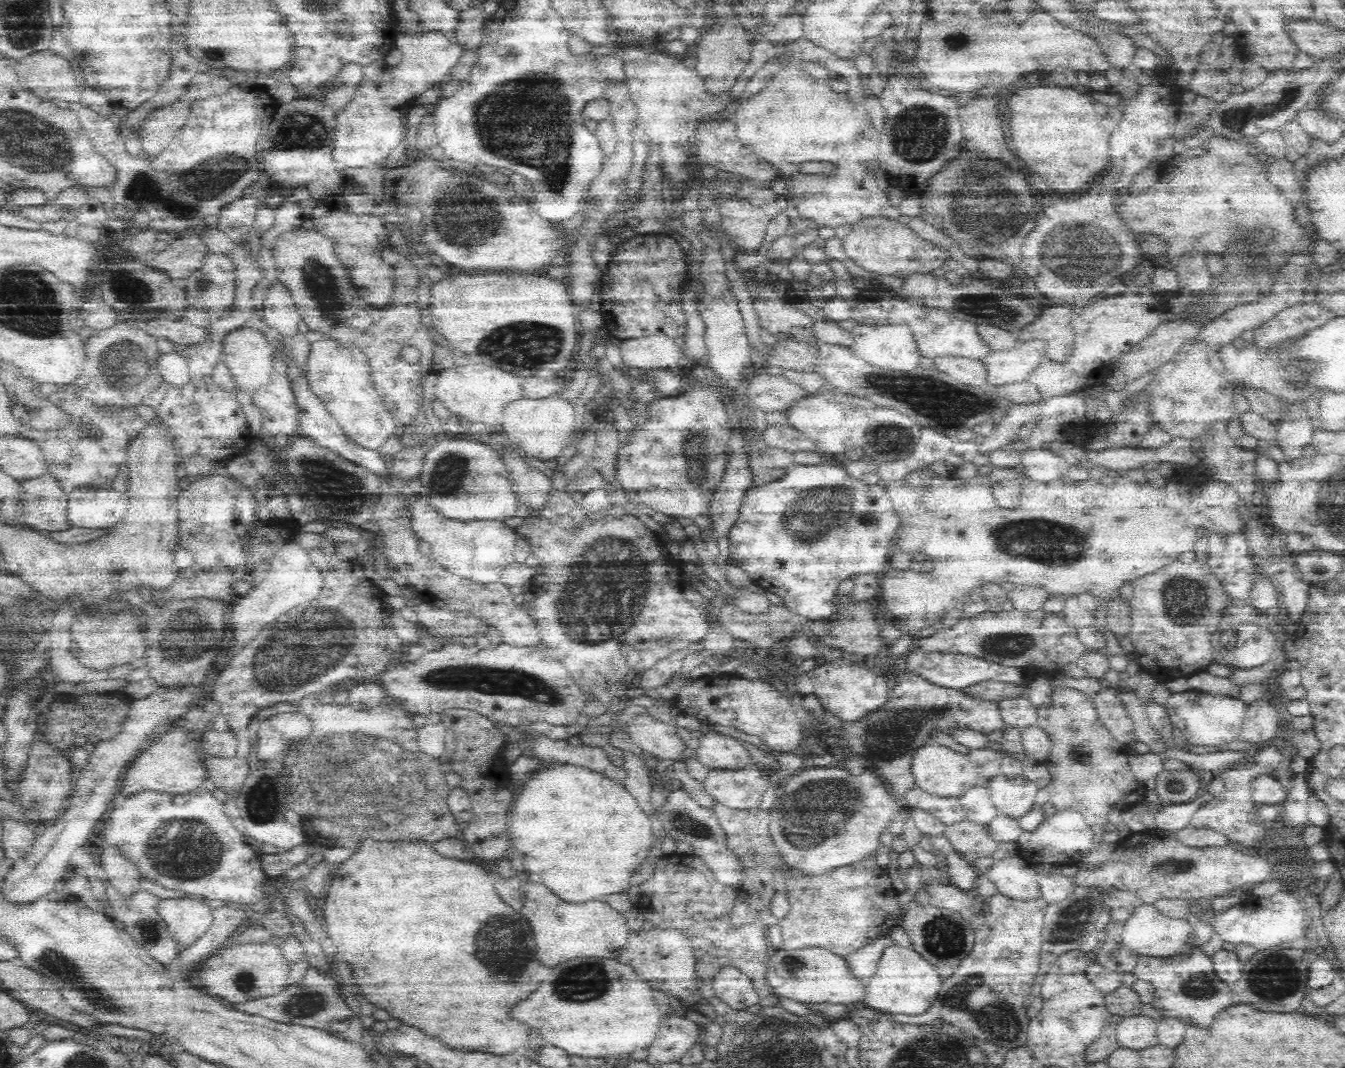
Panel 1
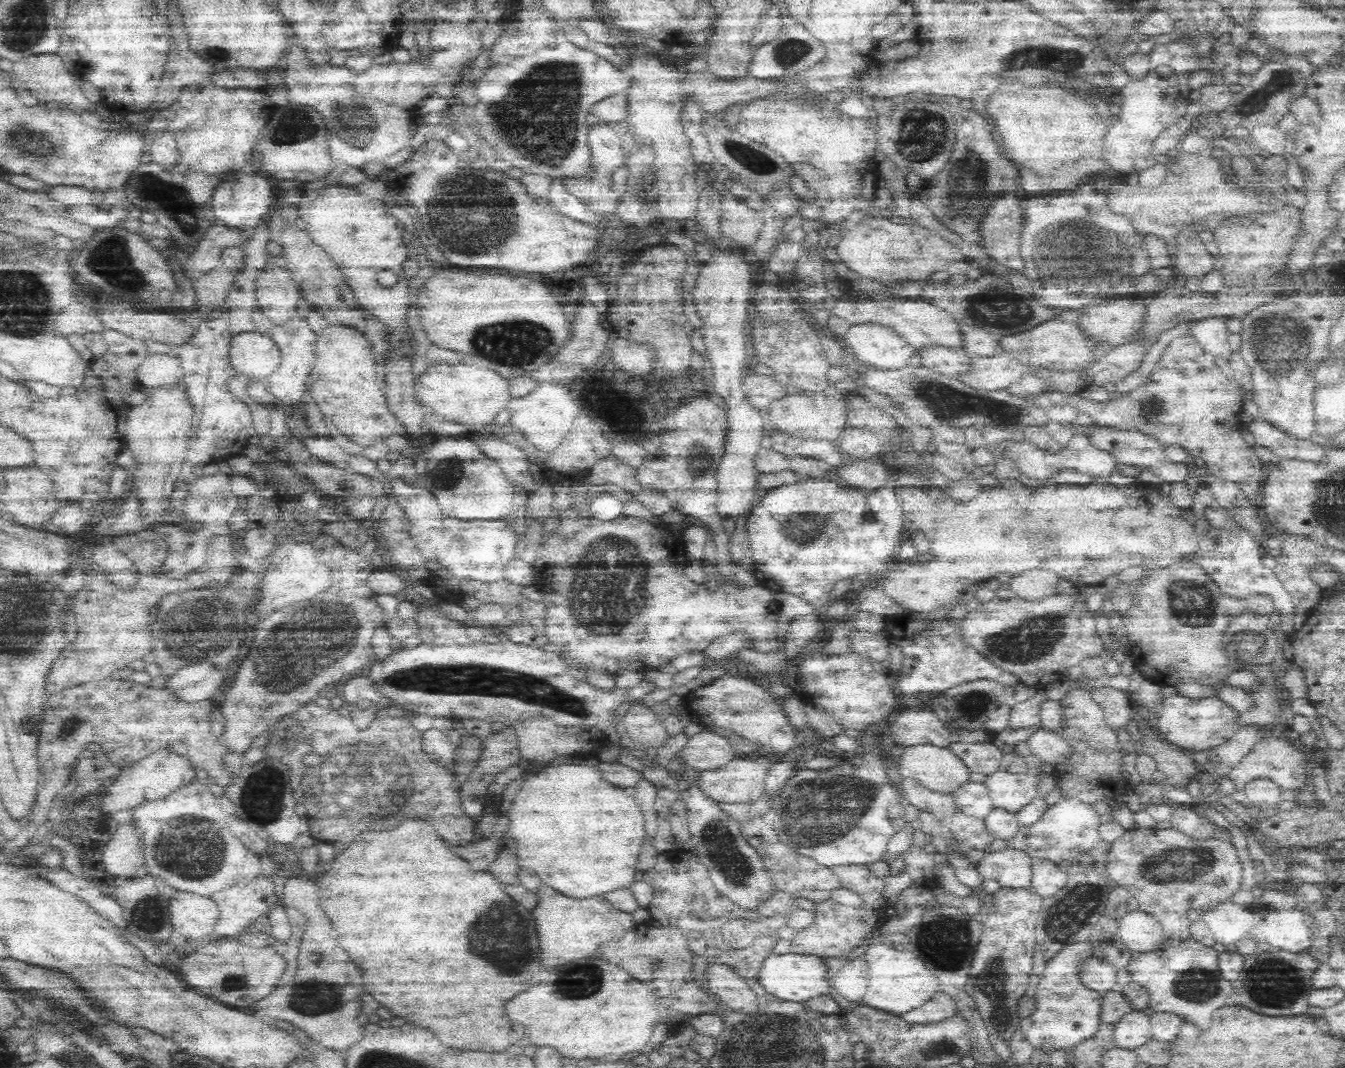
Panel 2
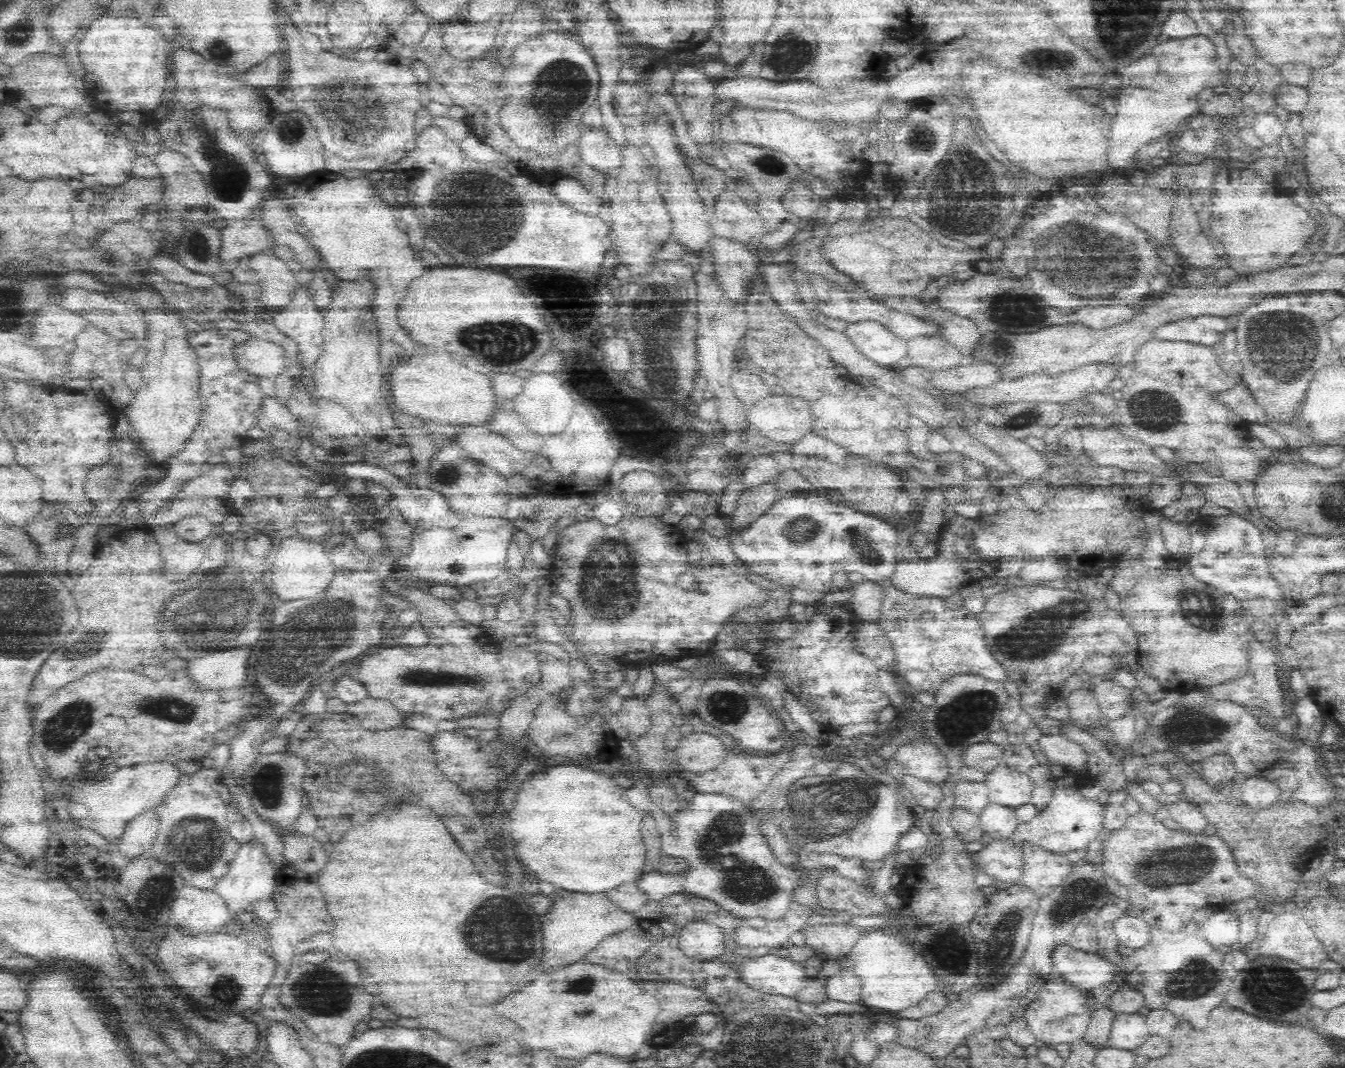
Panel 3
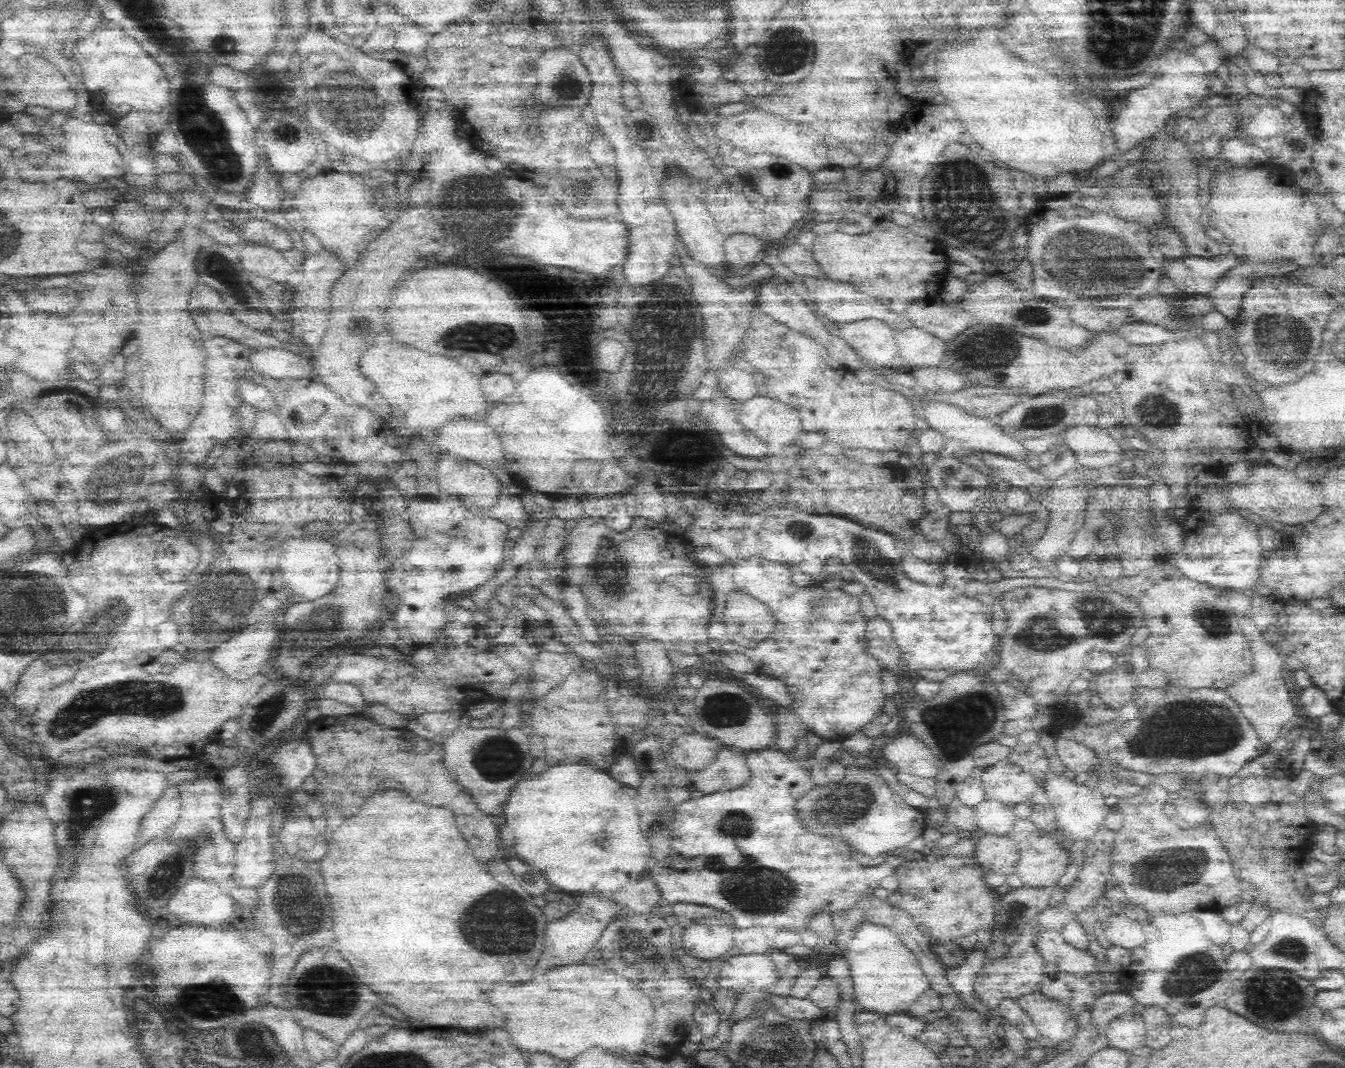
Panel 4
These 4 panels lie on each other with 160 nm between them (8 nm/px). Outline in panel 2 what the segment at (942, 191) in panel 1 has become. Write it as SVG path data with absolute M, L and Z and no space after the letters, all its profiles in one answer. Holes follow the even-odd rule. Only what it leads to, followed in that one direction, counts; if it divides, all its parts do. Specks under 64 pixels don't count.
M1014 192L1004 194L1002 198L998 198L998 202L994 202L994 206L990 210L986 211L988 215L983 219L983 226L979 233L982 236L986 254L997 262L1000 270L1008 267L1010 270L1022 272L1024 261L1021 259L1019 238L1025 220L1025 212L1021 209L1018 198L1014 196Z

